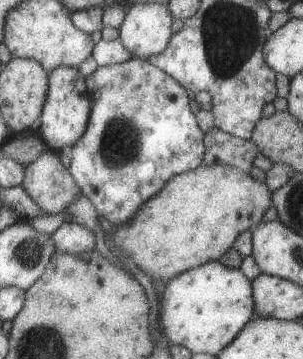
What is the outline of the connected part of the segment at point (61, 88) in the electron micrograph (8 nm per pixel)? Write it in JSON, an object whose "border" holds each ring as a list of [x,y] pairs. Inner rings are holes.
{"border":[[[59,65],[48,74],[48,95],[36,132],[50,150],[61,153],[64,147],[72,147],[83,137],[89,124],[91,99],[82,74],[75,67]]]}

